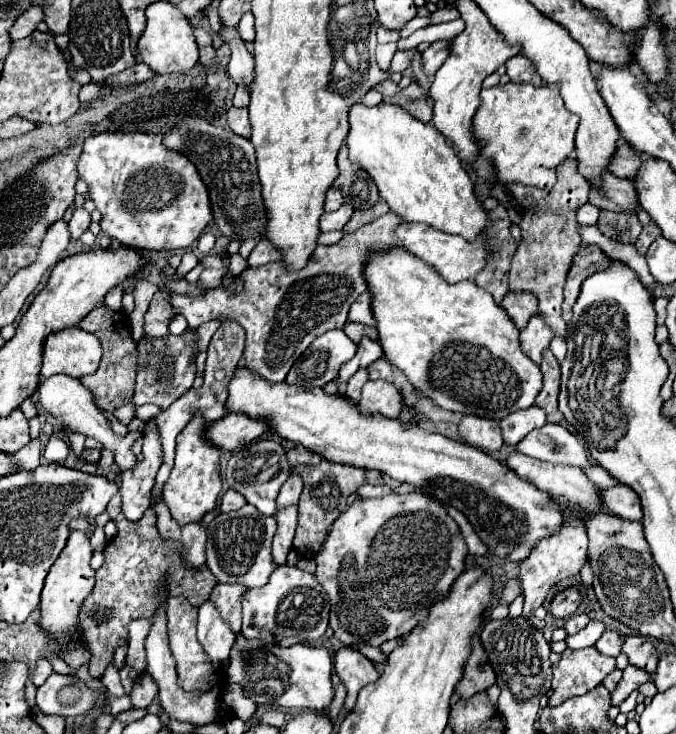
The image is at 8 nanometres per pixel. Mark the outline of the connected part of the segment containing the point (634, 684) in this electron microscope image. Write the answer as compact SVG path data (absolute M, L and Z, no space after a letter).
M628 665L624 669L622 681L612 691L612 705L620 705L632 691L636 691L642 683L648 683L648 681L652 681L652 675L648 671L640 671L636 665Z

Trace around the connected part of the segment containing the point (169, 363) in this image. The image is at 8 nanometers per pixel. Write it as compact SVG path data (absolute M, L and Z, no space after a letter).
M190 329L180 335L168 335L162 339L152 339L152 353L150 353L150 363L146 369L138 367L136 375L136 391L134 391L134 405L144 405L144 403L154 403L160 409L168 409L172 401L182 397L194 383L196 377L196 365L192 357L192 333Z

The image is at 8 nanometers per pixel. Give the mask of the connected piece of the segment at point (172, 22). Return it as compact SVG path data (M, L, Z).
M156 1L146 7L148 25L138 41L138 55L150 69L156 73L176 73L176 71L188 71L198 63L198 45L194 37L194 27L188 17L182 15L178 7L174 7L168 1Z

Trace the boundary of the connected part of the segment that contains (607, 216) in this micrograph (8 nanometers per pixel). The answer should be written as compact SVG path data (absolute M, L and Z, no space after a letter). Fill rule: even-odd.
M600 211L598 229L608 239L618 239L620 243L634 243L642 231L642 223L636 215L628 215L626 211Z

